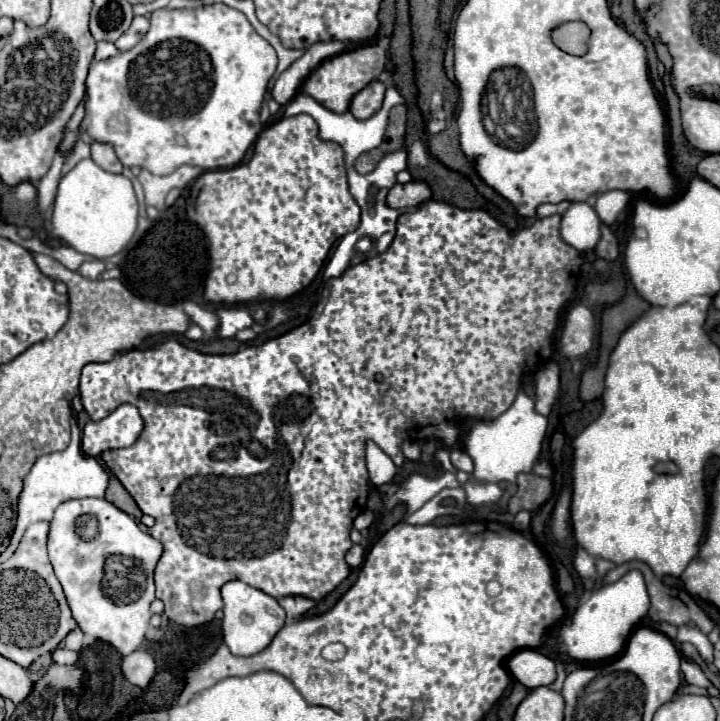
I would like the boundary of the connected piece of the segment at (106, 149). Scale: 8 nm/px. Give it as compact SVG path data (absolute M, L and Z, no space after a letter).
M92 142L90 144L90 152L92 152L92 160L100 166L100 168L104 168L104 170L108 170L108 172L122 172L122 164L120 164L120 160L116 158L116 154L114 154L114 148L110 146L110 144L106 144L106 142Z

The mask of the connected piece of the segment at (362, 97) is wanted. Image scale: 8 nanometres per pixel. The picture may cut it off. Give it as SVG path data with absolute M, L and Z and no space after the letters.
M372 80L358 94L354 94L348 110L352 112L354 118L366 120L368 116L372 116L380 110L382 100L384 100L384 92L386 92L386 84L380 80Z

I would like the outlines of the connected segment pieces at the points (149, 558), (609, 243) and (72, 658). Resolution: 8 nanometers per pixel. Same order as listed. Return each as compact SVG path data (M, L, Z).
M104 498L68 500L56 508L50 522L48 554L60 584L82 584L82 608L76 612L78 628L92 638L108 642L122 655L138 650L150 628L150 602L154 600L154 568L162 544L142 532L136 520Z
M604 224L600 226L600 242L596 244L594 252L598 258L604 258L604 260L616 260L618 258L618 240L610 232L610 228Z
M54 648L52 650L52 662L54 664L60 664L60 666L68 666L68 664L74 664L78 660L78 652L74 650L68 650L68 648Z

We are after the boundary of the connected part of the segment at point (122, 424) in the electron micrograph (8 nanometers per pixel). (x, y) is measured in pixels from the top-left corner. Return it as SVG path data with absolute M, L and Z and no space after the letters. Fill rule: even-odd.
M122 404L100 422L88 422L82 430L82 452L100 456L104 450L132 446L144 430L144 420L136 406Z

